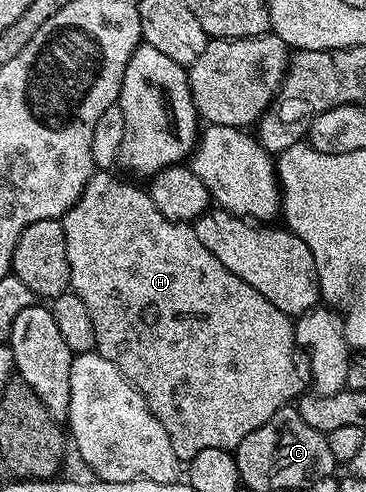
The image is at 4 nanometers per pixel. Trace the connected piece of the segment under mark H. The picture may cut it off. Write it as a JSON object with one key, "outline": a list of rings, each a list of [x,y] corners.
{"outline":[[[109,171],[94,172],[93,177],[87,183],[87,187],[79,195],[79,199],[70,209],[65,212],[65,216],[60,218],[63,227],[63,235],[67,239],[67,263],[69,264],[69,283],[71,292],[79,295],[79,299],[83,299],[83,304],[87,307],[87,312],[91,314],[91,324],[95,326],[95,343],[97,344],[96,352],[100,353],[103,359],[107,359],[111,363],[115,363],[115,367],[119,367],[119,371],[126,377],[135,388],[141,392],[143,399],[147,403],[147,407],[151,411],[151,415],[155,415],[155,419],[159,419],[159,423],[163,423],[163,427],[167,431],[167,435],[171,439],[171,447],[175,447],[175,455],[177,460],[182,463],[192,461],[195,455],[199,455],[199,451],[207,451],[207,447],[215,447],[216,449],[236,450],[239,443],[243,443],[243,439],[247,439],[247,435],[251,435],[251,431],[255,431],[259,427],[263,427],[263,423],[267,423],[279,410],[286,408],[290,403],[296,402],[302,396],[301,389],[301,373],[297,370],[297,353],[299,357],[299,346],[293,336],[291,328],[291,318],[289,314],[279,311],[279,307],[275,307],[275,303],[271,303],[263,295],[259,295],[259,291],[255,291],[255,287],[251,287],[251,283],[243,283],[243,279],[239,279],[239,275],[231,275],[231,271],[227,271],[227,267],[223,267],[223,263],[219,263],[219,259],[215,259],[215,255],[211,255],[211,251],[207,251],[207,247],[203,247],[203,243],[199,243],[199,235],[195,235],[192,224],[184,221],[172,221],[163,215],[163,211],[159,211],[159,207],[155,207],[155,203],[149,198],[148,192],[144,188],[136,189],[129,181],[120,181],[114,174]]]}

